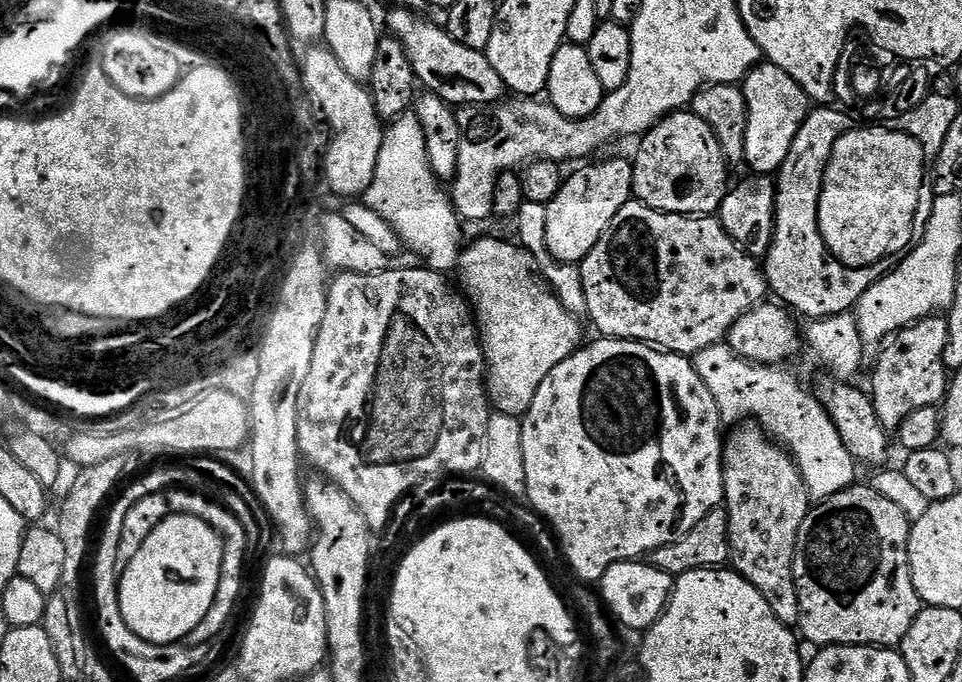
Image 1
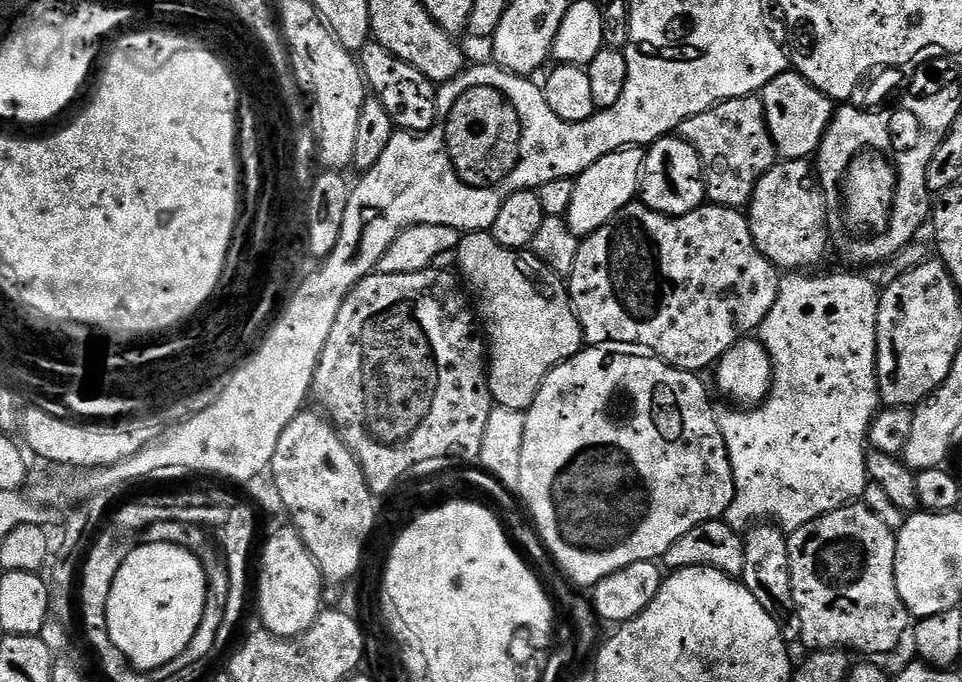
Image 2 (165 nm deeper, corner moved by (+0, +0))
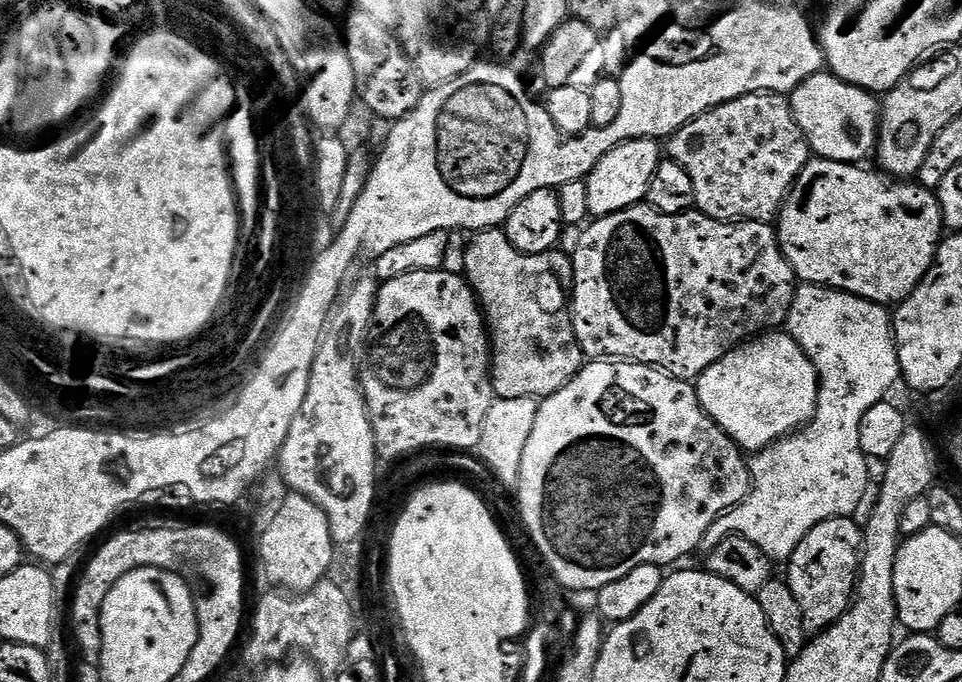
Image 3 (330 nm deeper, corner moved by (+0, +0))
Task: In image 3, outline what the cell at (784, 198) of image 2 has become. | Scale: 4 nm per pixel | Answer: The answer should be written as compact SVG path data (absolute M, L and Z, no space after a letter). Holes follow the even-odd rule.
M819 158L809 159L808 165L800 171L796 180L793 181L788 195L784 197L783 204L780 205L780 211L774 221L776 241L780 244L786 262L790 262L797 281L806 284L818 284L825 288L837 288L839 292L849 292L858 298L866 298L875 304L895 306L915 290L918 282L922 280L932 265L940 241L946 232L944 215L940 212L940 202L933 189L923 188L918 182L909 182L904 178L893 178L887 174L881 174L879 171L876 171L877 173L871 172L870 169L864 167L868 166L843 164L842 162Z

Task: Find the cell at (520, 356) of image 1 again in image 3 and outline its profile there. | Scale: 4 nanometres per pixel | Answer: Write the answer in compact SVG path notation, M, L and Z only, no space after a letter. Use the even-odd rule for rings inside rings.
M499 227L477 231L473 236L476 237L466 244L463 277L476 295L486 321L493 393L501 400L530 398L539 402L573 380L586 360L572 333L570 300L566 295L566 281L570 276L569 257L560 250L542 254L519 252Z

